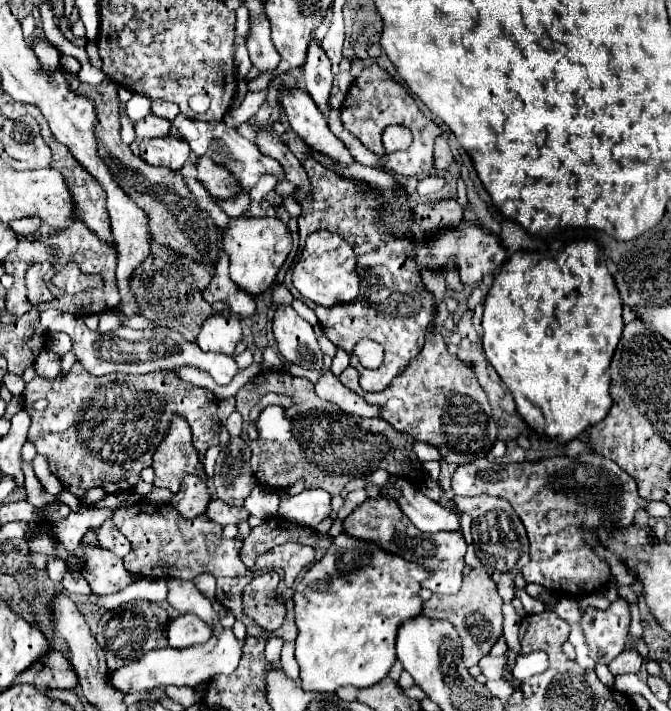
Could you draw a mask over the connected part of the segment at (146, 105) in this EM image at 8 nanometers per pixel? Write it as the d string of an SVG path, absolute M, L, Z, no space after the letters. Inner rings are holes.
M135 93L126 103L126 113L133 121L137 121L143 119L151 112L150 107L151 99Z

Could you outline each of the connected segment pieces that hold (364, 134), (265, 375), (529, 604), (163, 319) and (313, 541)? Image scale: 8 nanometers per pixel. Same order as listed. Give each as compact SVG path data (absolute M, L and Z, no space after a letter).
M379 65L365 67L365 71L353 81L353 85L347 91L347 99L341 107L341 121L343 121L343 127L347 131L351 131L355 137L359 137L359 141L377 155L385 155L385 149L383 149L383 143L381 143L383 129L391 123L403 123L413 135L413 145L407 151L389 153L387 161L385 161L385 169L389 169L393 173L399 173L399 175L405 175L405 177L435 173L433 141L435 141L435 137L439 137L443 133L443 129L435 121L427 119L417 109L417 103L409 95L409 91L403 85L395 83L389 77L389 73L383 71Z
M261 371L247 385L243 385L235 399L237 411L243 415L245 427L249 421L251 405L255 405L269 391L293 397L293 409L287 411L291 415L293 427L291 437L285 441L251 441L243 429L241 437L253 451L251 469L259 485L267 485L273 489L289 489L297 481L305 481L305 487L321 487L335 497L351 479L371 475L379 467L387 469L393 477L405 479L413 485L421 485L425 481L427 473L413 451L415 439L411 435L395 431L385 419L365 419L359 415L349 415L337 405L319 399L311 381L305 377L293 377L283 371Z
M514 585L513 590L514 596L518 597L521 600L524 609L528 614L541 613L545 610L544 603L539 601L538 599L533 599L532 597L530 597L525 589L519 589Z
M153 243L153 305L145 305L145 319L153 321L157 327L177 329L187 341L195 341L205 319L219 315L203 299L203 291L211 281L213 269L205 263L173 251L171 247Z
M277 515L277 517L265 519L261 525L251 529L251 533L243 541L243 547L239 553L241 561L247 563L247 567L251 567L255 557L259 557L267 549L281 545L285 541L295 541L295 543L303 543L303 545L313 547L317 551L315 561L319 561L331 545L331 539L329 537L323 539L321 535L317 535L315 529L305 529L301 525L293 525L291 521L285 521L283 517Z

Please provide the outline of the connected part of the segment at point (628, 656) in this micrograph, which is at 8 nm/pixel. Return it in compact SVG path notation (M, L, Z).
M623 649L611 663L609 663L609 671L613 675L619 673L639 673L643 665L643 657L635 651L635 649Z

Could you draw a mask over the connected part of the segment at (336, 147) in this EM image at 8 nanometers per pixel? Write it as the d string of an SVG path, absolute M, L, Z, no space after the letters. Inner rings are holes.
M283 91L281 103L289 125L311 151L331 157L337 169L345 169L347 165L351 165L353 157L347 151L345 143L337 135L333 135L327 117L317 109L315 101L305 91Z

